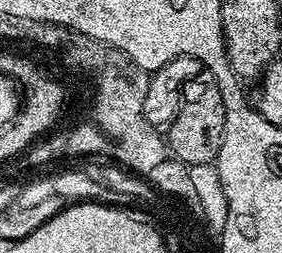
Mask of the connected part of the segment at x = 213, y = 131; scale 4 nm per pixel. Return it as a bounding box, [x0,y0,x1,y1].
[165,72,225,167]

